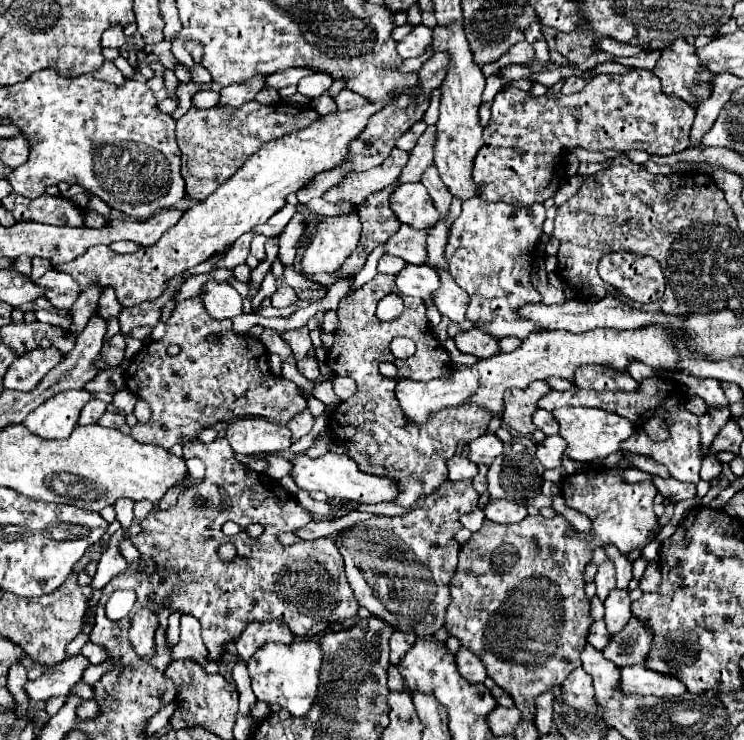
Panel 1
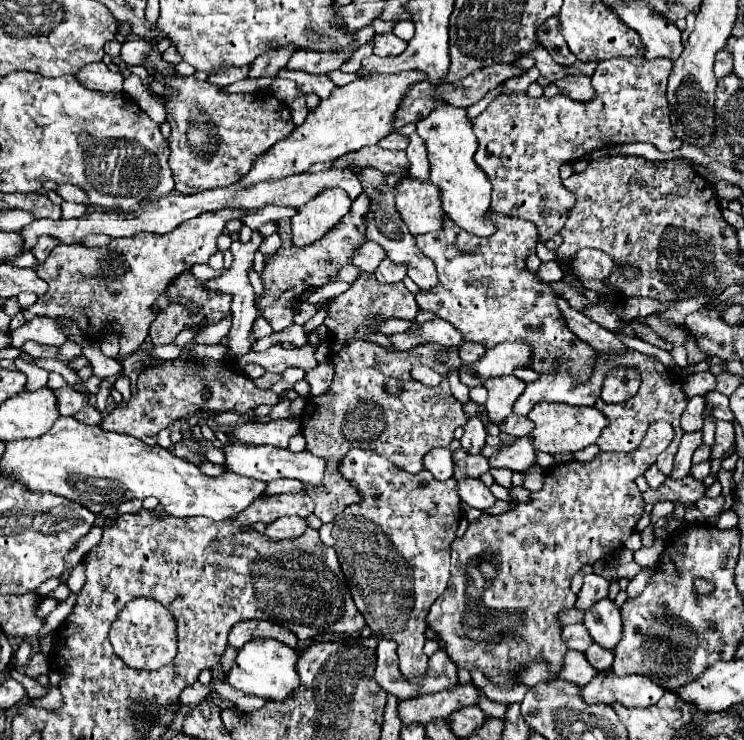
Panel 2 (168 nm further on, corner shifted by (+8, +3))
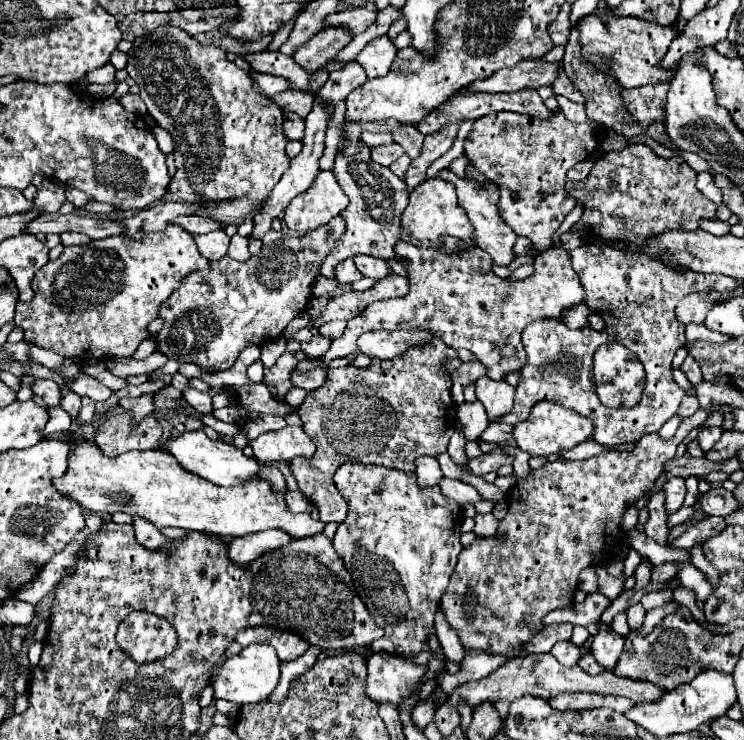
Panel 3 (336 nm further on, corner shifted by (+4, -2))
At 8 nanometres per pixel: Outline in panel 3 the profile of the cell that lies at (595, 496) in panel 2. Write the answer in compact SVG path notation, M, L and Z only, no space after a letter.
M700 407L692 417L680 423L676 435L668 441L658 437L658 433L650 433L638 441L634 451L604 451L586 461L558 459L536 471L530 471L526 479L520 479L508 493L510 507L498 529L498 535L504 535L506 541L500 543L498 535L494 535L490 539L474 539L468 549L462 549L448 589L440 599L440 607L452 629L458 633L460 643L466 649L504 655L508 659L516 657L520 645L542 631L542 617L546 613L572 605L580 571L594 565L594 555L602 555L606 551L606 537L608 549L618 541L620 535L614 533L622 533L620 521L626 507L636 503L644 491L654 487L662 473L662 465L676 455L676 447L684 441L684 437L692 429L700 427L718 409L720 407Z

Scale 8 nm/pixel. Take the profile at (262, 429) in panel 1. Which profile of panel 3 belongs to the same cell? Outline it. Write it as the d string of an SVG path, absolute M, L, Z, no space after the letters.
M284 427L274 433L262 433L250 441L250 447L260 463L292 463L294 457L310 459L316 451L302 427Z

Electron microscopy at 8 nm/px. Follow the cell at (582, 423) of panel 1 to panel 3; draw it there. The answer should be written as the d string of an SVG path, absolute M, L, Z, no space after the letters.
M540 401L532 407L530 415L526 421L514 425L514 441L516 445L530 453L530 455L542 455L542 457L548 457L552 453L558 453L562 449L572 449L576 447L578 443L582 441L588 441L594 433L594 425L590 423L590 419L578 415L576 411L572 409L566 409L558 403L552 403L552 401Z

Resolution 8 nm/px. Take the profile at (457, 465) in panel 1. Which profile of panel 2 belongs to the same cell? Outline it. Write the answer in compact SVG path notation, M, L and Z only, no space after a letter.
M434 448L424 458L424 468L438 480L448 480L454 476L454 460L448 448Z

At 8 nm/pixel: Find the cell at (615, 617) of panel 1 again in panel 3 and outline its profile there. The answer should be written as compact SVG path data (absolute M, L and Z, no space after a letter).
M598 623L598 635L592 639L590 653L606 671L614 671L624 647L624 637L608 631L608 625Z

